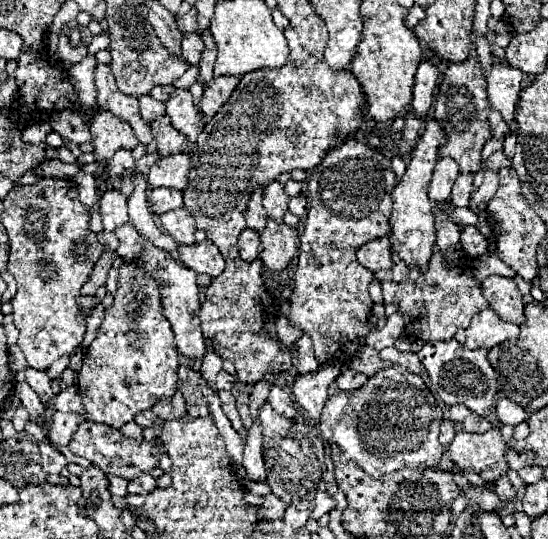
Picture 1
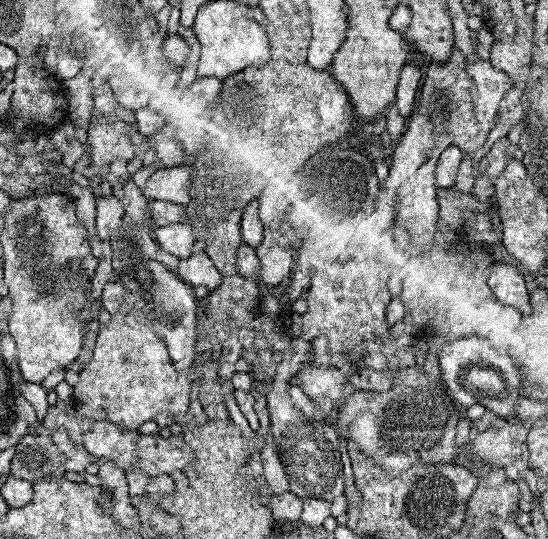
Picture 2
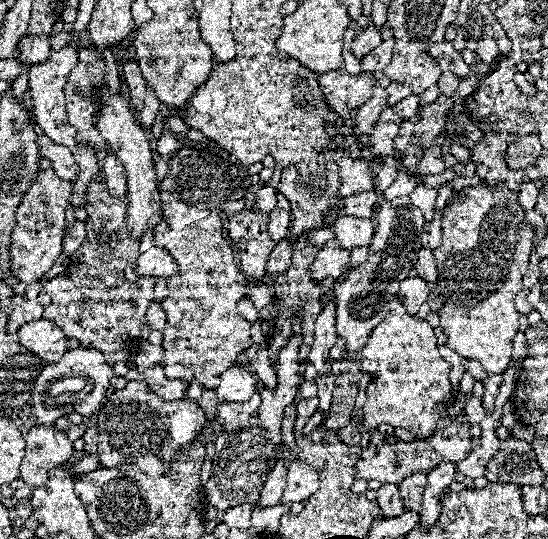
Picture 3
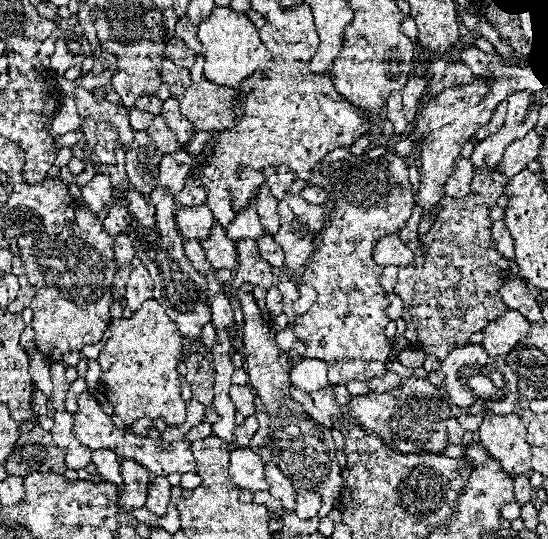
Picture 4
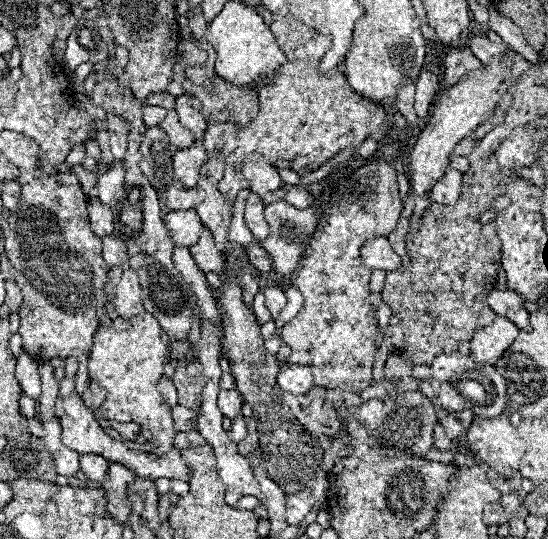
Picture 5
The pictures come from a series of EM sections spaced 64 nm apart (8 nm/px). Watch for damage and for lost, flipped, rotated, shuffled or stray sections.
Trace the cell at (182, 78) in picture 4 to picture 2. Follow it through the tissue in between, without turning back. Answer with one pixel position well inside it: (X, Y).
(153, 36)

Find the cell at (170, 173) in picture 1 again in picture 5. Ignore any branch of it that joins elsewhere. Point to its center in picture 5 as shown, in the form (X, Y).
(187, 162)

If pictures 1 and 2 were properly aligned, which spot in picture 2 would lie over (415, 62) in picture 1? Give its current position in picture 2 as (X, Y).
(398, 63)

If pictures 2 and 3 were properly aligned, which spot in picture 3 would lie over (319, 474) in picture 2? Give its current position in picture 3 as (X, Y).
(233, 480)

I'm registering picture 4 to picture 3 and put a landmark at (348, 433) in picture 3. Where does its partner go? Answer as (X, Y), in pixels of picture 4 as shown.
(199, 423)

